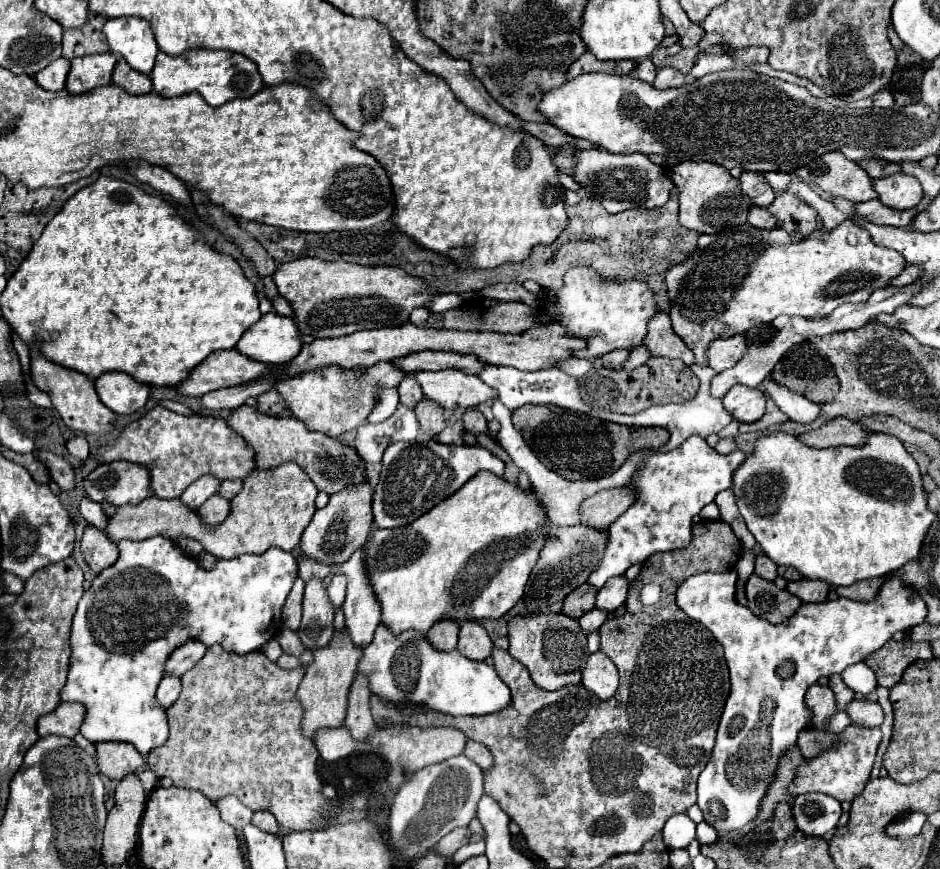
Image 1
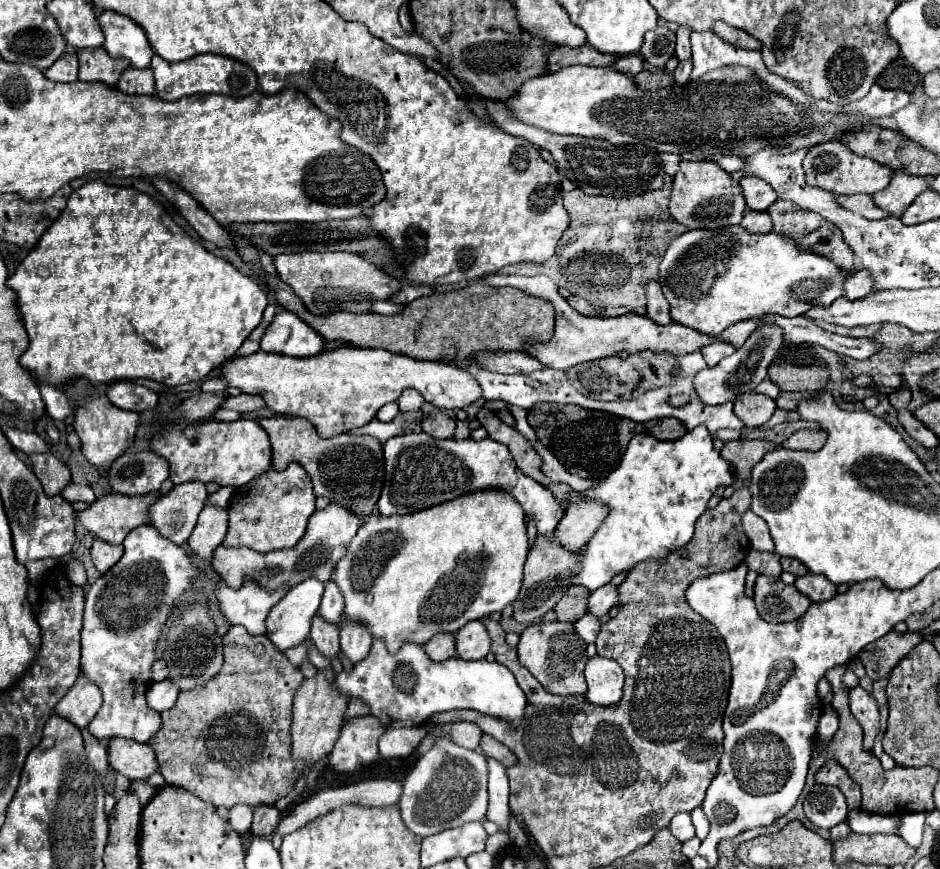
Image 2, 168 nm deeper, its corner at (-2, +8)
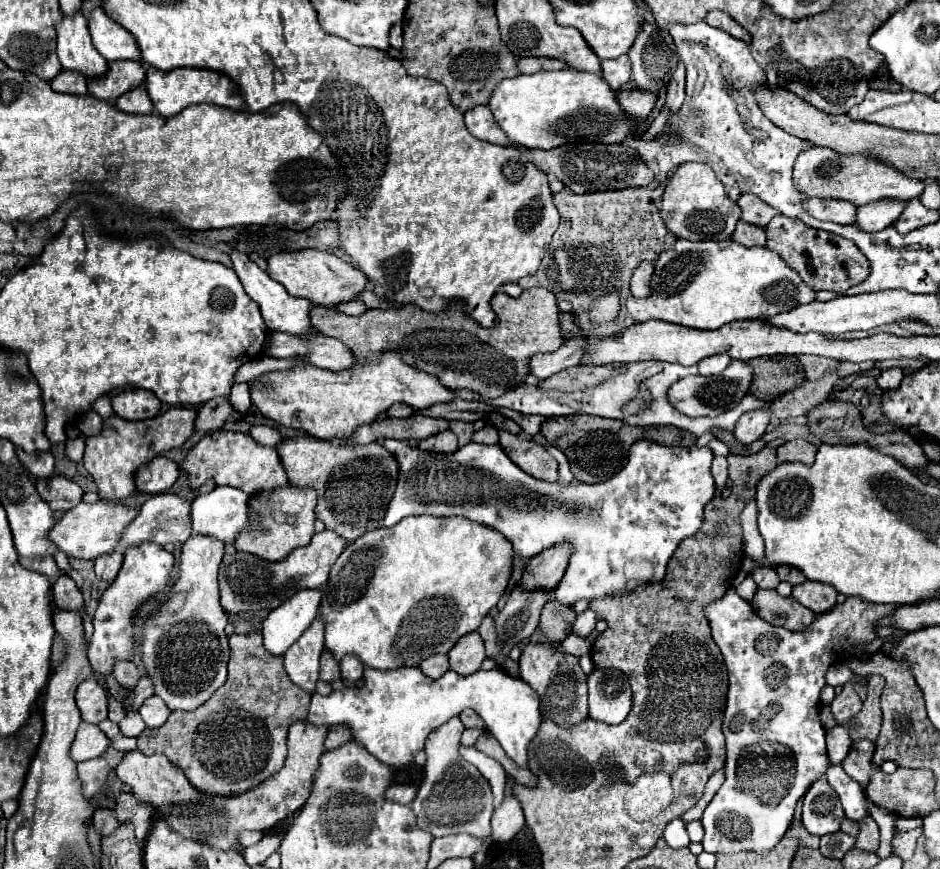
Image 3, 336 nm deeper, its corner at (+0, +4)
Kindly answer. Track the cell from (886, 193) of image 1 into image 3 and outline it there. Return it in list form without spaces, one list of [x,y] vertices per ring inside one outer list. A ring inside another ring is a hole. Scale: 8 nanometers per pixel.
[[[880,200],[874,204],[864,204],[862,208],[856,208],[854,226],[858,226],[862,232],[876,232],[892,226],[902,214],[902,210],[904,202],[900,200]]]

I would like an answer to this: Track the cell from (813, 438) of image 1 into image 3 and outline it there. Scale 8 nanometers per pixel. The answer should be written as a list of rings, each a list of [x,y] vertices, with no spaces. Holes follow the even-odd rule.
[[[792,440],[782,444],[778,450],[778,462],[802,462],[806,466],[814,464],[814,456],[816,456],[816,446],[806,442],[806,440]]]

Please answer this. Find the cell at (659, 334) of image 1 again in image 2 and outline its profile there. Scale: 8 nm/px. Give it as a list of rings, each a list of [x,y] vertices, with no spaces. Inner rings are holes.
[[[648,282],[646,286],[646,310],[648,310],[648,318],[656,320],[656,324],[670,324],[670,306],[664,298],[664,294],[660,292],[660,284],[658,282]]]

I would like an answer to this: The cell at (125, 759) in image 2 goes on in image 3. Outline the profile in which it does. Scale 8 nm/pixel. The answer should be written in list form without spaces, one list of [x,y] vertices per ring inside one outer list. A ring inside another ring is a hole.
[[[294,722],[288,730],[288,756],[286,756],[282,770],[278,774],[274,774],[272,778],[264,780],[262,784],[258,784],[256,788],[250,788],[250,792],[242,792],[240,796],[210,796],[210,794],[198,792],[188,782],[184,772],[174,762],[170,762],[166,756],[144,756],[136,750],[128,752],[122,758],[122,762],[116,768],[116,774],[126,786],[130,786],[130,790],[138,802],[150,804],[156,810],[156,814],[170,824],[172,830],[180,832],[180,836],[186,836],[188,840],[206,842],[206,846],[210,846],[214,850],[238,850],[238,852],[242,852],[242,846],[238,844],[238,832],[242,832],[242,830],[260,830],[260,832],[270,830],[280,820],[284,820],[286,816],[298,812],[302,808],[302,804],[308,800],[310,788],[312,788],[312,778],[318,770],[320,756],[324,752],[326,734],[328,734],[326,728],[316,728],[308,722]]]

